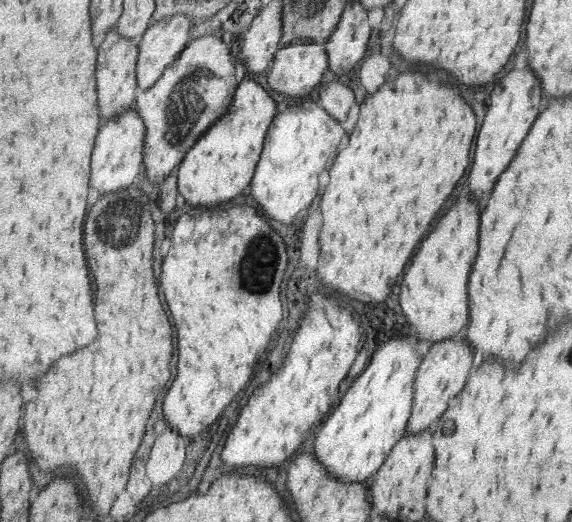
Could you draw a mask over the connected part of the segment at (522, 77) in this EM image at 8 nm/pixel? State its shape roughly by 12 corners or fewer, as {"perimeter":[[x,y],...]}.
{"perimeter":[[503,72],[465,188],[481,203],[539,113],[540,80]]}

